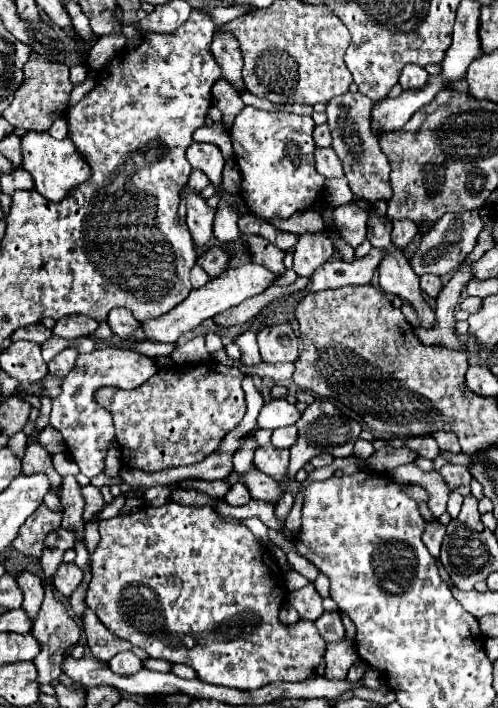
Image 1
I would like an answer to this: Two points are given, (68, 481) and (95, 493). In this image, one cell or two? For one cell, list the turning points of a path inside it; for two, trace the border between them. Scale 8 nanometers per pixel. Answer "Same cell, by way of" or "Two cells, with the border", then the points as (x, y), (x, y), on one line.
Two cells, with the border (82, 487), (82, 495), (85, 499), (84, 510), (82, 513), (82, 523), (84, 525)

